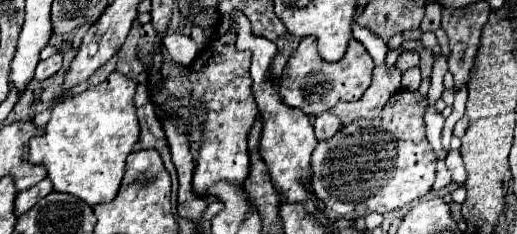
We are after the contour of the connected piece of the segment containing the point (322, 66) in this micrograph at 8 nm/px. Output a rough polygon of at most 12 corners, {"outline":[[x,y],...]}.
{"outline":[[304,37],[284,67],[286,105],[316,117],[370,87],[372,57],[356,39],[326,63]]}

